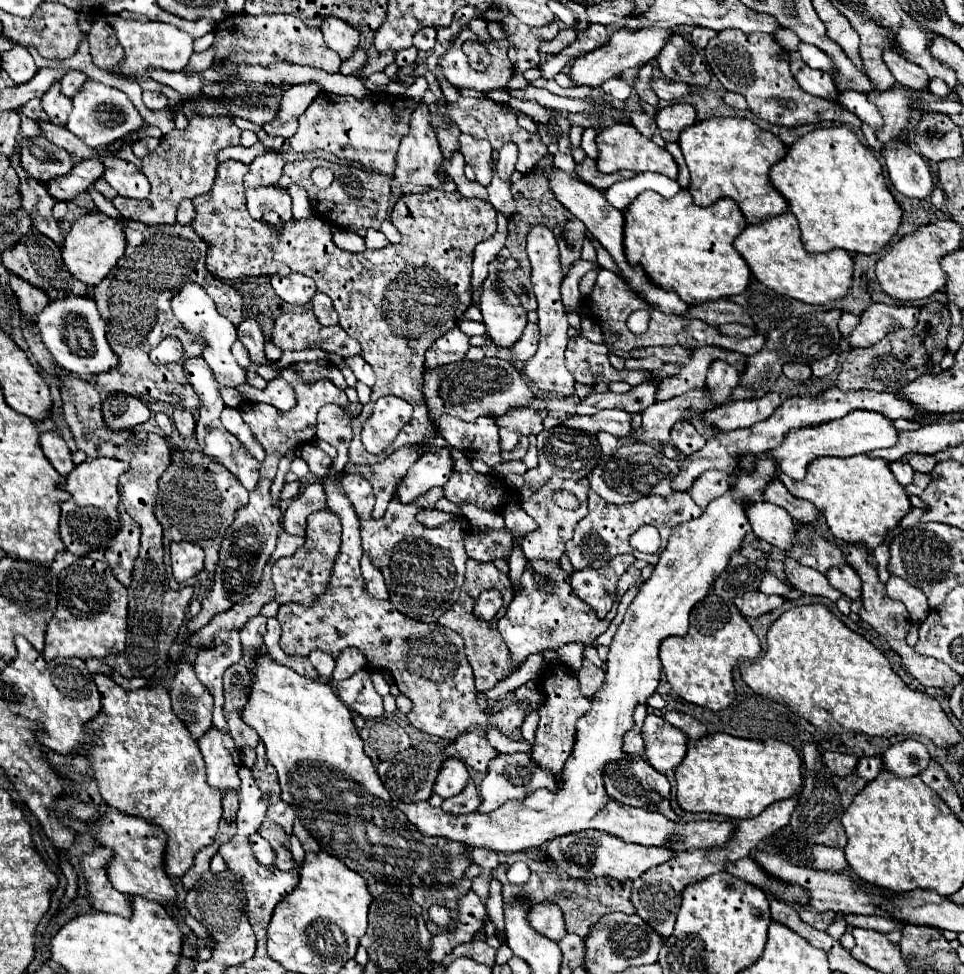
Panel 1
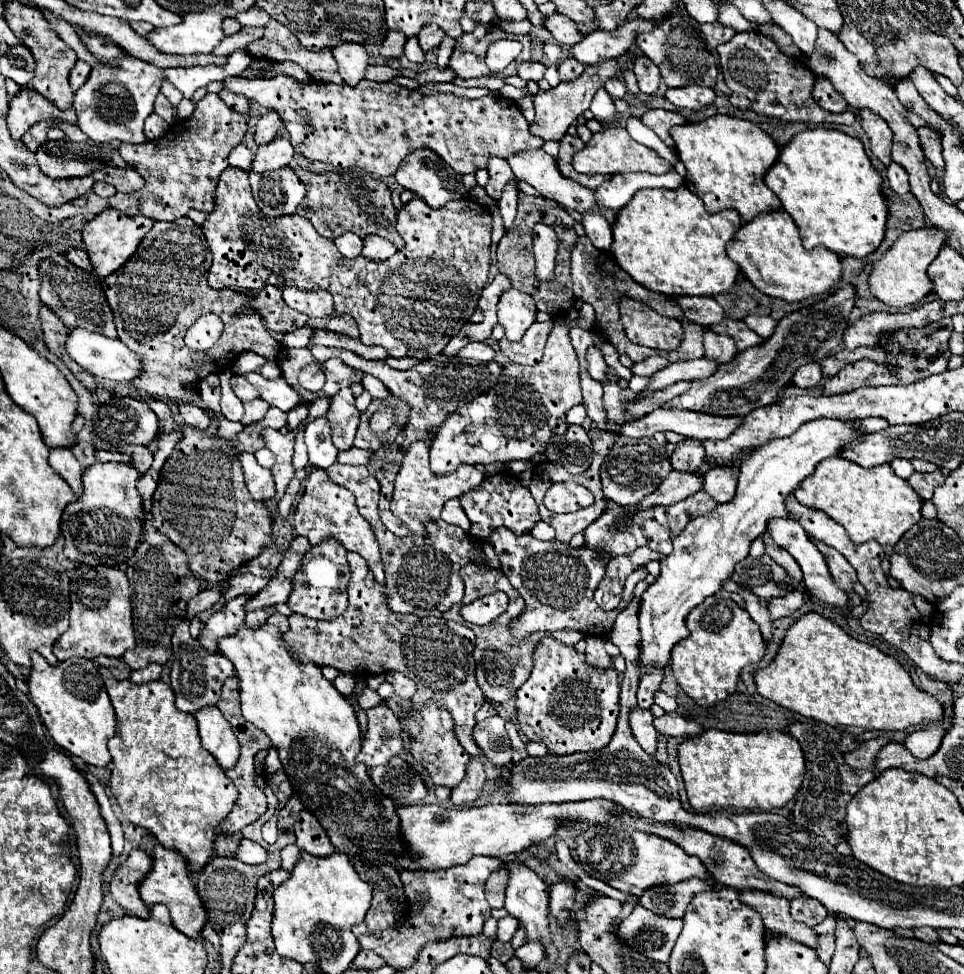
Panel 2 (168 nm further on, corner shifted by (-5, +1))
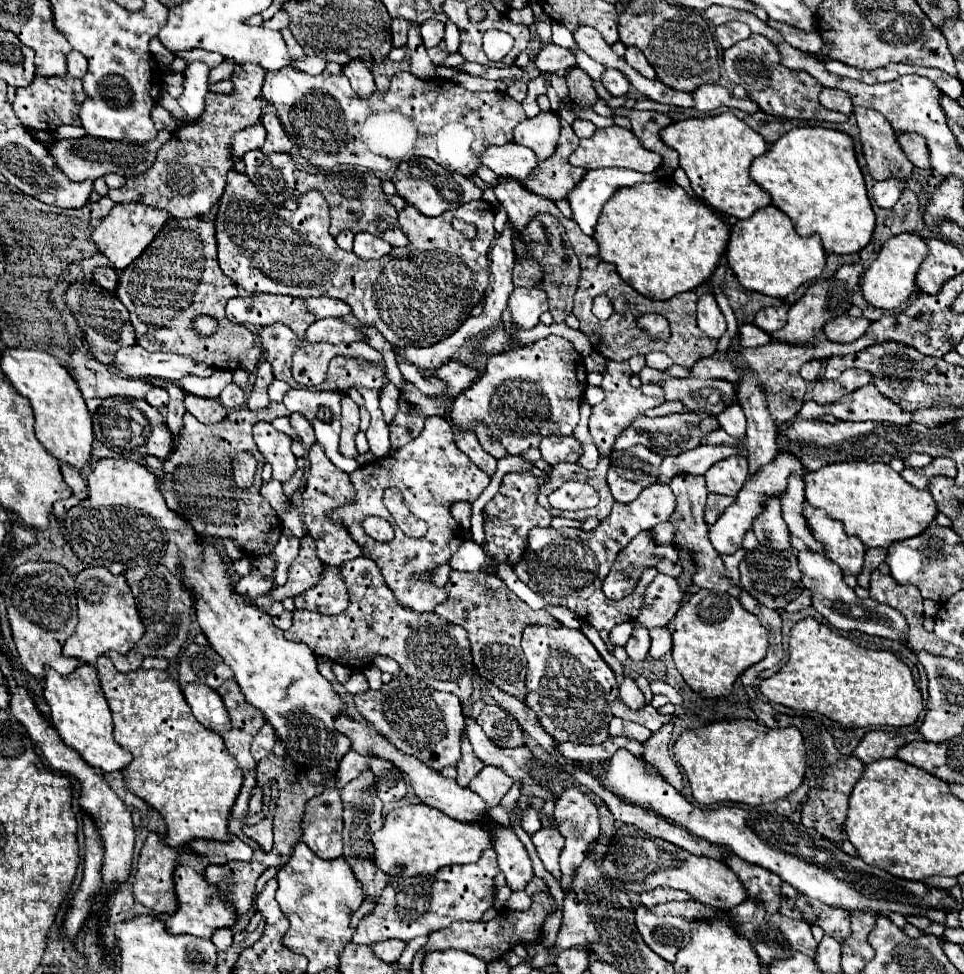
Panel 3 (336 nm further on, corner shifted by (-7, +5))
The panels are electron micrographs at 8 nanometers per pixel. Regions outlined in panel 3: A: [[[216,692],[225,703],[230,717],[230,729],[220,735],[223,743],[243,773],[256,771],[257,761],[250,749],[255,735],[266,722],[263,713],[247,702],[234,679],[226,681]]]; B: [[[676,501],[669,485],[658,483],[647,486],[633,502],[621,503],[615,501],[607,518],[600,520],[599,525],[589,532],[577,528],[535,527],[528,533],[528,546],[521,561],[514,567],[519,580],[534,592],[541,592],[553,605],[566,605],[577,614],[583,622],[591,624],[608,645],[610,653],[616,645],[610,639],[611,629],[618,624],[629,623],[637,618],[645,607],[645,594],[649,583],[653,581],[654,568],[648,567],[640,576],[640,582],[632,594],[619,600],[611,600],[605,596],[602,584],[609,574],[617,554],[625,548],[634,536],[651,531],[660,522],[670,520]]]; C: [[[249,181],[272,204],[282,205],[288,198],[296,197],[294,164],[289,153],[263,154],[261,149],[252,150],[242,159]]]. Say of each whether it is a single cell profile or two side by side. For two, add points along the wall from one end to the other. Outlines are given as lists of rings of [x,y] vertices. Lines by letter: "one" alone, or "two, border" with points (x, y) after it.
A: one
B: one
C: one

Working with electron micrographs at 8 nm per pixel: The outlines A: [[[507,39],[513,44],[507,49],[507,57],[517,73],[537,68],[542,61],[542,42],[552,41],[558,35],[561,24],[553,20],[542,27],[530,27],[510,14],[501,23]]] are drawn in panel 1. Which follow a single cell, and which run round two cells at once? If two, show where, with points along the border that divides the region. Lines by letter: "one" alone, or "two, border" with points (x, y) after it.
A: one

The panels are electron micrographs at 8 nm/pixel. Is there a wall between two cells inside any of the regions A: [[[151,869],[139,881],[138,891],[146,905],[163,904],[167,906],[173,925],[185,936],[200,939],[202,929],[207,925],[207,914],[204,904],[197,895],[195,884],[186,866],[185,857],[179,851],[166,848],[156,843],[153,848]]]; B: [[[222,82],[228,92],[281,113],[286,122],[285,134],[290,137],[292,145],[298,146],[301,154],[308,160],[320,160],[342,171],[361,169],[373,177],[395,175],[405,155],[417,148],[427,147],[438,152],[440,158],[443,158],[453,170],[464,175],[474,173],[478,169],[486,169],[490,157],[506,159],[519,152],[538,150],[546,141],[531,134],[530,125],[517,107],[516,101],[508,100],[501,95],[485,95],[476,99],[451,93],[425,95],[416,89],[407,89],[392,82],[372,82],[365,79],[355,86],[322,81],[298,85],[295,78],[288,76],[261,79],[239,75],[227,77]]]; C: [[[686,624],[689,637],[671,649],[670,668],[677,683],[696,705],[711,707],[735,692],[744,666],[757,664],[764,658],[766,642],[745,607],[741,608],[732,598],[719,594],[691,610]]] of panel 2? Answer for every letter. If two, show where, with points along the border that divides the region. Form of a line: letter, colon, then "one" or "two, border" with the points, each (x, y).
A: one
B: one
C: one

